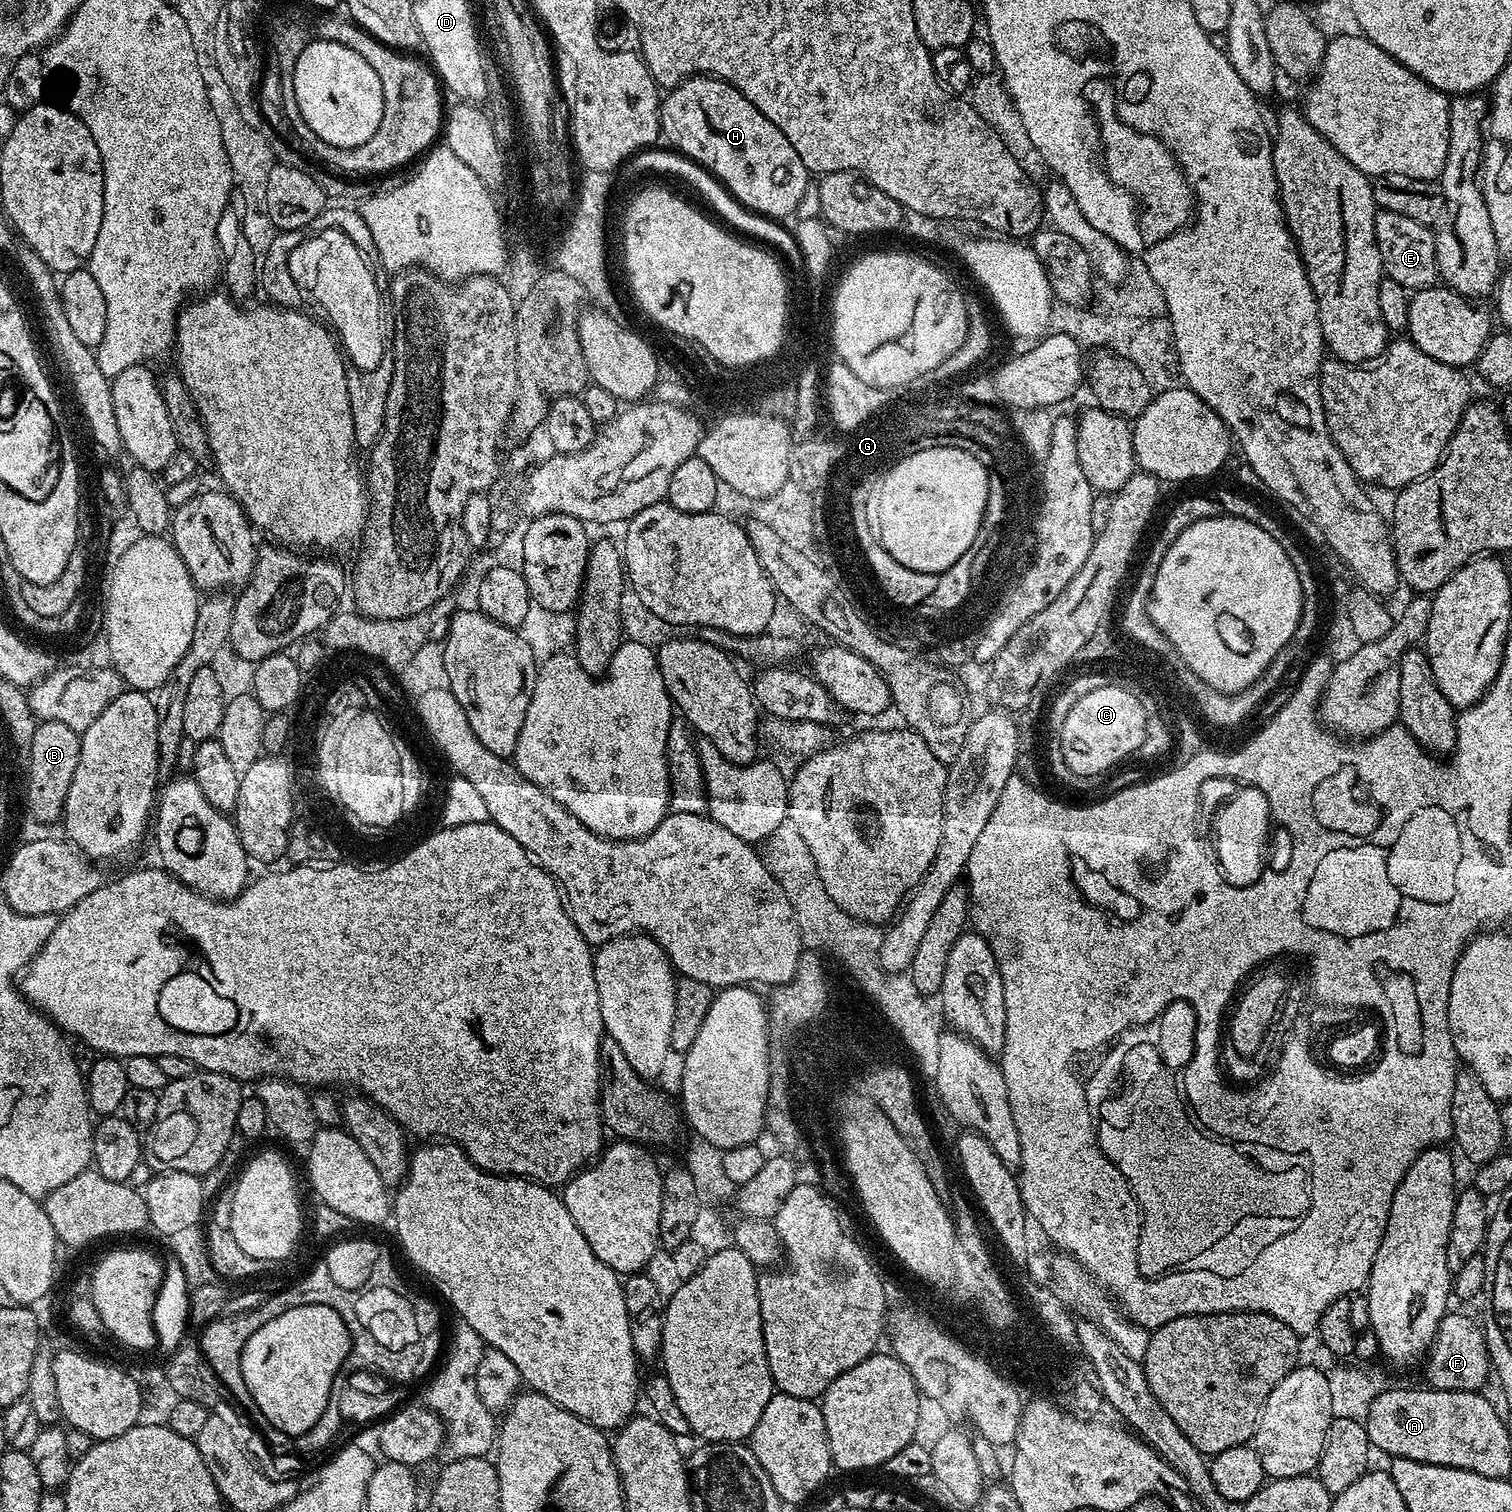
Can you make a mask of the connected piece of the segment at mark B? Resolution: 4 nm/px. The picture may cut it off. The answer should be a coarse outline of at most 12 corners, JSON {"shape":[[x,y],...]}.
{"shape":[[37,723],[31,746],[32,816],[64,814],[78,770],[81,733]]}

